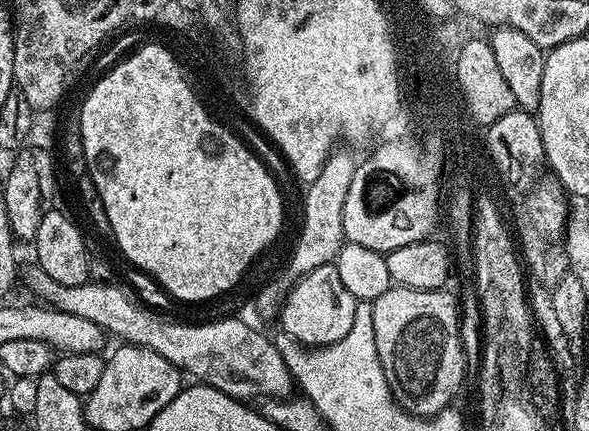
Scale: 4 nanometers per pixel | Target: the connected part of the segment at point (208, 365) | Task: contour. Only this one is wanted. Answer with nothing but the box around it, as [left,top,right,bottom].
[26,266,294,400]

